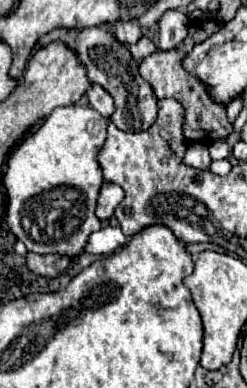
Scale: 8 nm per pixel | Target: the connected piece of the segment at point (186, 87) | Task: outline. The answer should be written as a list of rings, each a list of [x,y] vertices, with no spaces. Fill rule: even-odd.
[[[195,20],[191,22],[188,29],[187,38],[183,41],[179,48],[169,50],[169,52],[153,52],[151,56],[147,56],[141,64],[139,64],[139,74],[143,76],[145,82],[151,84],[153,92],[157,98],[177,98],[179,102],[183,102],[183,106],[187,106],[187,118],[185,118],[185,134],[187,140],[191,142],[199,142],[199,144],[211,144],[217,138],[227,138],[231,132],[231,124],[227,120],[227,106],[223,106],[221,102],[215,102],[209,96],[207,84],[203,84],[199,78],[195,78],[193,74],[185,72],[183,68],[183,59],[191,52],[195,44],[203,42],[205,38],[209,38],[211,34],[215,34],[219,30],[219,24],[215,20]]]

